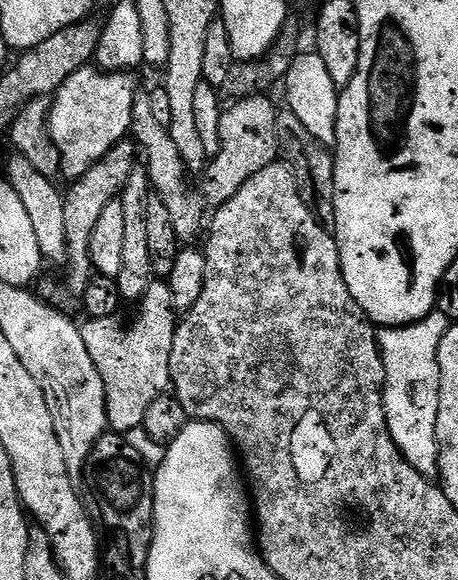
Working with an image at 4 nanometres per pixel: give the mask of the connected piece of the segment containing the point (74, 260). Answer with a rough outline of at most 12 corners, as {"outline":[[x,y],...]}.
{"outline":[[135,141],[114,144],[64,194],[69,291],[41,281],[57,308],[83,299],[94,274],[90,236],[137,165]]}

